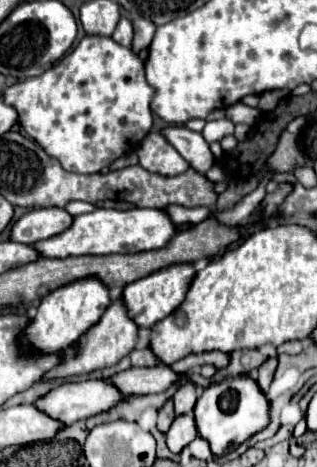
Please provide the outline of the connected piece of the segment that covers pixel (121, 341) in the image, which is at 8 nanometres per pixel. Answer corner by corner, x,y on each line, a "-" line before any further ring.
120,299
112,301
110,307
104,311
104,315
100,317
100,321
90,327
74,345
66,347
58,357
60,363
56,367
52,367
50,371
44,373
44,381
52,381
52,379
64,379
64,377
74,377
74,375
86,375
92,373
96,369
104,369
104,367
112,367
116,365
122,357
126,357
128,353
132,353
136,349
136,341
138,341
138,327
134,325
134,321
126,315
126,309
122,305

